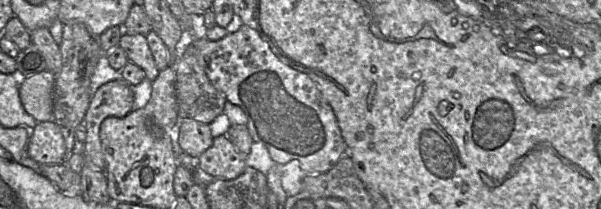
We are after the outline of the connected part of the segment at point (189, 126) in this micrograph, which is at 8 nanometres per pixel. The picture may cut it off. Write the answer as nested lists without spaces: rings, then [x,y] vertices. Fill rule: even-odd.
[[[183,119],[177,130],[177,142],[184,152],[197,159],[213,143],[209,125]]]

